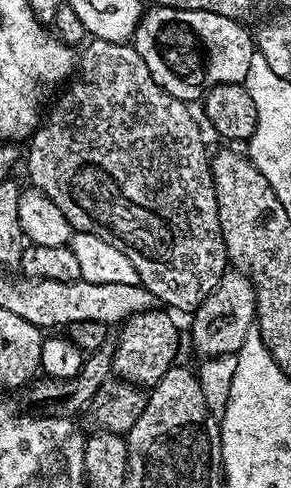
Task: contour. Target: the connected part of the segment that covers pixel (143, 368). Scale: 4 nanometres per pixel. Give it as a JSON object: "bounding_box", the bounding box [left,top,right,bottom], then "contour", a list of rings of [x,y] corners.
{"bounding_box":[113,309,180,389],"contour":[[[153,309],[134,313],[125,319],[116,338],[116,352],[113,355],[113,372],[127,383],[151,389],[177,362],[176,350],[180,347],[180,331],[167,315],[167,310]]]}

